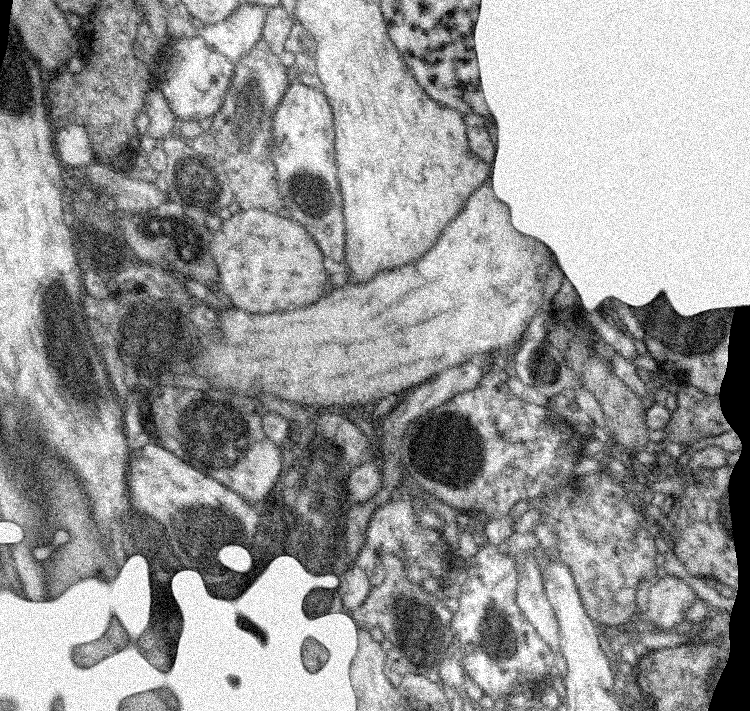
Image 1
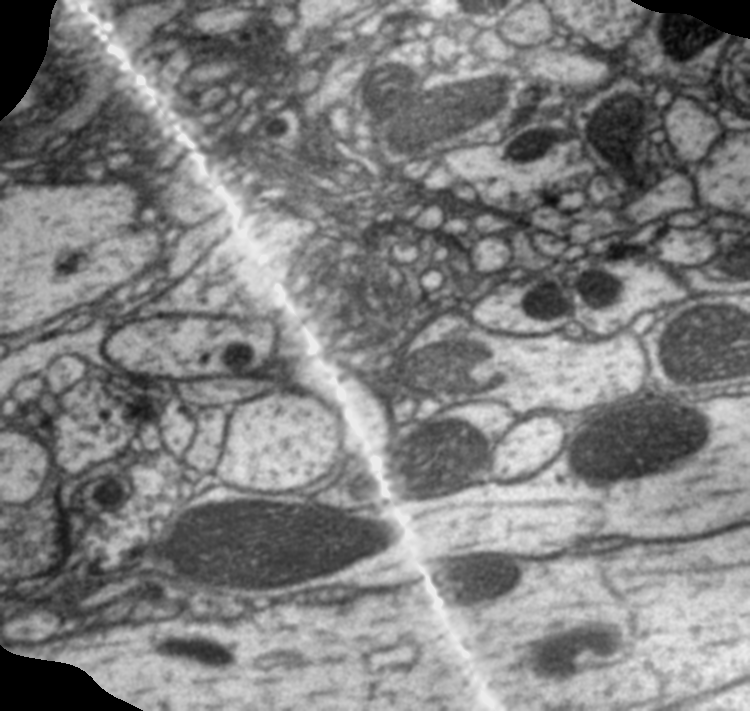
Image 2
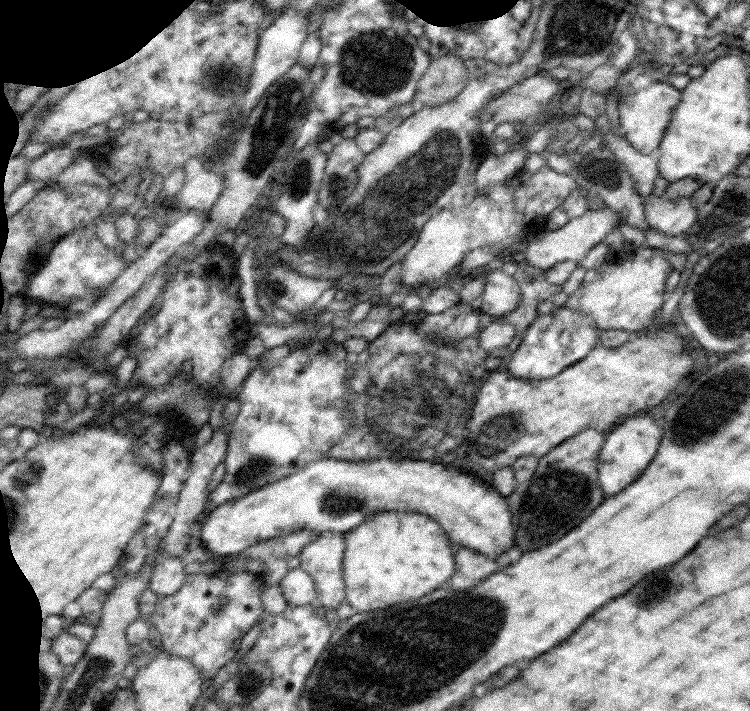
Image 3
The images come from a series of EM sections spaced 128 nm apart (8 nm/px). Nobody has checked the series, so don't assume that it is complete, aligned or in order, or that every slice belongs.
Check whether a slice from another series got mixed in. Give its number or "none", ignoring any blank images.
none

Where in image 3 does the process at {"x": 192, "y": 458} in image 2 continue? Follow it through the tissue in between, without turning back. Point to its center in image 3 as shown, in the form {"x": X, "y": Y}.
{"x": 323, "y": 560}

